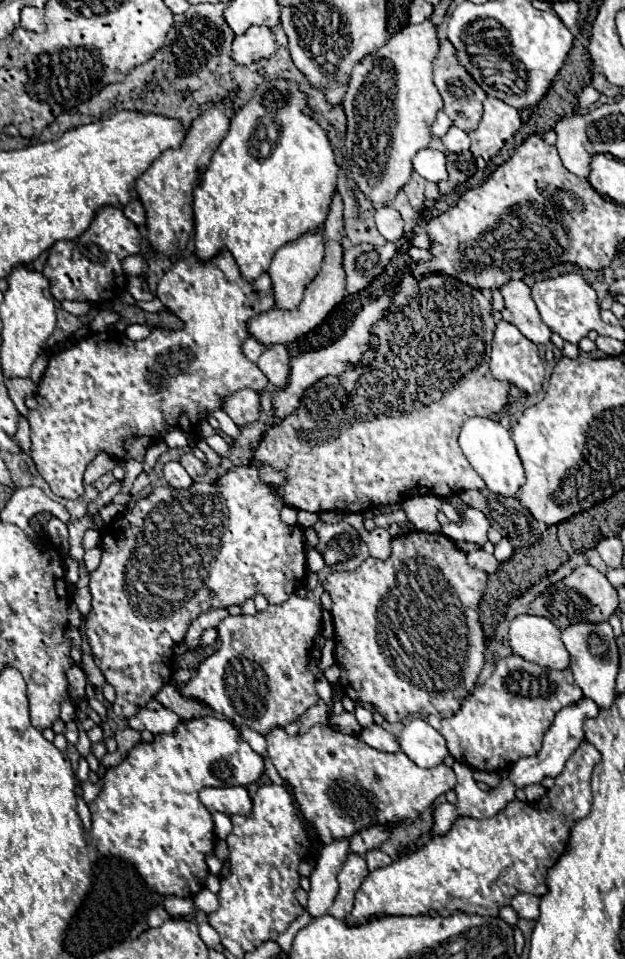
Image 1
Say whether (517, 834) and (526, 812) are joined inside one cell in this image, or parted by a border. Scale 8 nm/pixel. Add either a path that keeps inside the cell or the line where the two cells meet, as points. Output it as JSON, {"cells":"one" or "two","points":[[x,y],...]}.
{"cells":"one","points":[[521,823]]}

